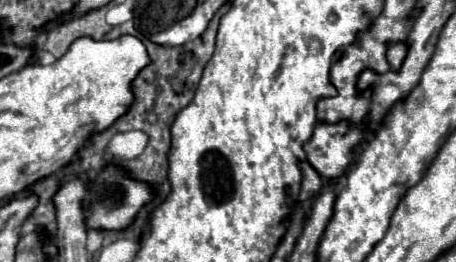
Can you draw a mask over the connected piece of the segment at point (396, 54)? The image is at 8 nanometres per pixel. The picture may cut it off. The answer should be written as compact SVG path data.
M405 43L391 45L389 51L387 51L387 59L389 59L391 69L399 69L401 63L403 63L403 59L405 59L405 55L407 55L407 45Z

